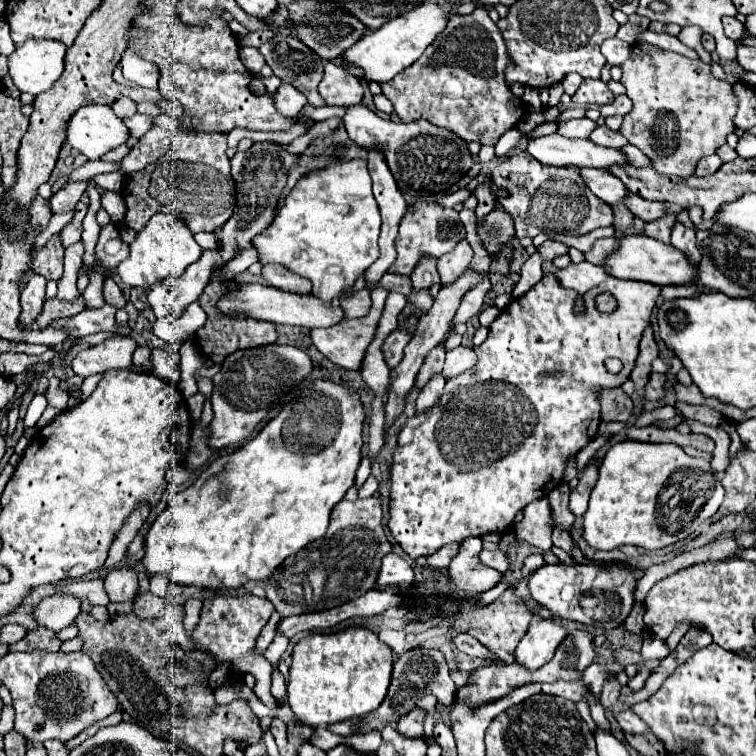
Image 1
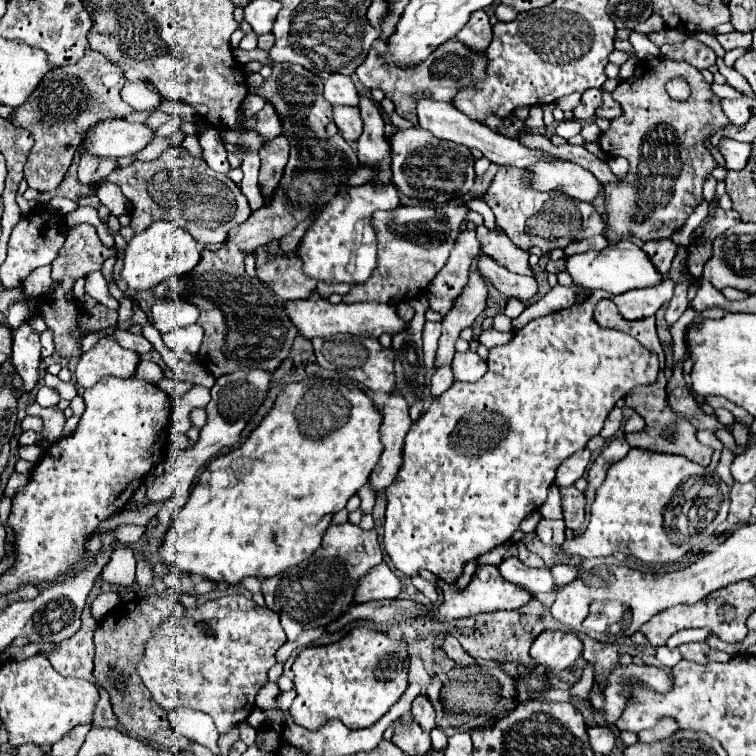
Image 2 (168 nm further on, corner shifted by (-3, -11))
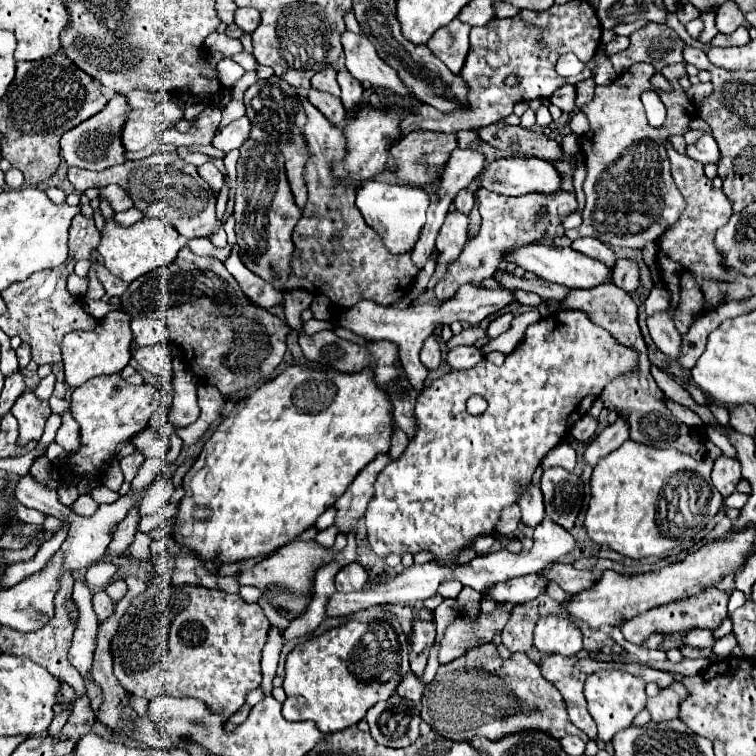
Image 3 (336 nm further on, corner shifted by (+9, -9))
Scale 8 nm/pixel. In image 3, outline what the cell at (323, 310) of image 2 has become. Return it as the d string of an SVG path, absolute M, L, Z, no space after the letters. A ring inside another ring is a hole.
M462 285L456 291L456 297L450 297L444 303L414 303L408 309L394 309L394 307L382 307L378 303L372 301L360 301L358 305L354 305L352 309L336 313L332 317L332 323L344 329L354 331L356 335L368 339L368 341L394 341L400 347L400 357L402 357L402 367L406 369L406 377L408 381L412 381L412 387L416 389L416 393L420 393L424 389L424 381L428 377L428 369L422 367L420 361L420 349L422 343L428 335L432 335L432 331L438 325L450 325L454 321L460 323L470 323L470 325L478 325L482 319L486 319L488 315L500 311L502 307L514 303L514 291L512 289L484 289L484 287L474 287L474 285Z

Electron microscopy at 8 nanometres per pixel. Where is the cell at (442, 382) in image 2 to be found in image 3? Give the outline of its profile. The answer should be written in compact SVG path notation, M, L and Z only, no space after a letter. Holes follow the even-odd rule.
M428 337L422 345L422 351L420 351L420 361L432 371L440 365L440 345L436 341L436 337Z

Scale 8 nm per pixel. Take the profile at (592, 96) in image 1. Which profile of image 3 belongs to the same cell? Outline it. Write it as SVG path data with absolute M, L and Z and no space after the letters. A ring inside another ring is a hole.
M564 85L564 87L556 89L556 93L550 97L550 101L552 101L556 107L560 107L564 113L570 113L570 111L576 109L574 97L576 97L574 85Z

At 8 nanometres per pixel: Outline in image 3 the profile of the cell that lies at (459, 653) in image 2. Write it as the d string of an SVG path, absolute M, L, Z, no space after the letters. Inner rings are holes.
M414 619L412 621L412 651L422 653L426 651L436 637L436 627L432 621Z

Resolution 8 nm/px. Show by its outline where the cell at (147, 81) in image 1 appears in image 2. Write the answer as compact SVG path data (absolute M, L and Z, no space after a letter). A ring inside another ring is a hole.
M126 83L122 89L122 99L136 111L150 111L160 105L160 93L152 83Z

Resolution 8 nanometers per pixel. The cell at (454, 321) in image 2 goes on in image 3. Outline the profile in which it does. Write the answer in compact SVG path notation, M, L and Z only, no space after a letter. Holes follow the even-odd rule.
M478 189L476 195L480 199L482 229L472 241L468 241L464 245L460 257L456 257L456 261L452 265L448 265L448 273L442 277L440 283L436 283L434 291L436 291L438 301L450 299L458 291L458 287L464 283L480 287L480 283L486 277L494 275L504 251L522 247L522 245L530 245L532 241L556 239L560 235L564 235L562 219L564 219L564 215L576 211L576 207L578 207L576 197L570 193L544 195L544 201L522 201L520 197L502 197L502 195L496 195L486 189ZM554 209L558 209L558 215Z

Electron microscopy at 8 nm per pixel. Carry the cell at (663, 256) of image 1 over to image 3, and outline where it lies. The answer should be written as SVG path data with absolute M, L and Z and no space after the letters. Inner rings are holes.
M540 241L534 245L524 245L520 249L510 249L508 253L504 253L502 259L508 263L514 263L516 267L522 267L524 271L538 275L540 279L546 279L546 281L558 283L558 285L566 285L570 289L598 287L598 285L606 283L610 279L610 273L612 273L604 263L582 255L582 253L574 251L572 247L556 247L552 243L540 243Z

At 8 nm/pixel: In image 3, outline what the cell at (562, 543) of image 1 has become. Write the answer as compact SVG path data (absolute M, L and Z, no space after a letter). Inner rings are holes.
M528 485L528 489L524 489L524 497L520 497L518 501L520 509L522 509L522 523L526 527L536 527L542 517L544 517L544 501L542 501L542 491L536 485Z

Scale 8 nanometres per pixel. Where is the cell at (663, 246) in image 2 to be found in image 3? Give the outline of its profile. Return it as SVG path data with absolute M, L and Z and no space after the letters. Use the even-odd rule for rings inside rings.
M618 259L616 267L612 269L612 283L620 289L632 293L638 287L638 265L630 259Z

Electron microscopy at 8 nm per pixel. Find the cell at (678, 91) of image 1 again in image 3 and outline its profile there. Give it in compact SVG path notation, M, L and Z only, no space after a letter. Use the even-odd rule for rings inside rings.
M636 63L610 85L596 87L594 99L580 107L590 123L588 133L580 137L580 151L586 165L586 207L582 211L582 225L564 233L570 241L594 237L612 247L642 249L648 241L656 241L672 223L676 223L684 211L686 203L670 175L670 161L662 141L672 135L684 135L688 123L698 113L676 81L680 75L686 75L684 63L668 65L660 73L672 85L672 91L662 95L668 115L660 127L648 125L640 101L642 91L654 89L650 79L656 75L656 69L650 63Z

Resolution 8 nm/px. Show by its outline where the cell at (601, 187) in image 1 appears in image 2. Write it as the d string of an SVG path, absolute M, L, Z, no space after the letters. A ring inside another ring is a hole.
M570 161L536 163L530 167L530 171L534 173L534 179L532 179L534 189L540 189L540 191L558 189L578 201L592 203L598 197L598 191L602 191L604 187L590 171Z

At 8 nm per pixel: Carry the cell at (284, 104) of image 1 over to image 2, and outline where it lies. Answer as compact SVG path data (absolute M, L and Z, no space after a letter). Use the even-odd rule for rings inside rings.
M266 103L262 107L262 111L256 113L256 117L258 117L256 131L262 137L266 137L266 139L274 139L274 137L278 137L284 131L284 125L280 121L280 115L276 115L276 109L270 103Z

